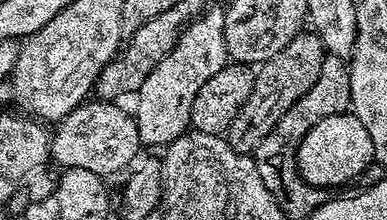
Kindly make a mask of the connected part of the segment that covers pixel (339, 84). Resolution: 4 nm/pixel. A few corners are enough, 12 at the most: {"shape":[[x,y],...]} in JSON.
{"shape":[[327,54],[315,86],[255,146],[259,178],[285,196],[284,156],[323,118],[350,111],[343,57]]}

